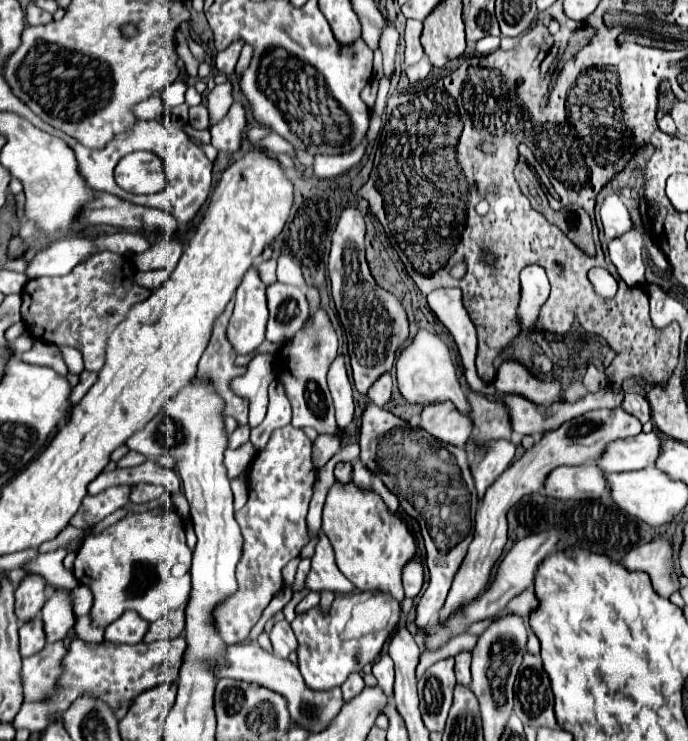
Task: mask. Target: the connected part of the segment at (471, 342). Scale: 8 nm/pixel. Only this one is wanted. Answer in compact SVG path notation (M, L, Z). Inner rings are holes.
M441 288L427 296L429 308L437 316L437 320L449 330L451 338L457 344L463 374L469 388L481 394L497 394L493 384L483 384L475 372L475 359L478 346L477 332L467 310L461 302L461 290L459 288Z

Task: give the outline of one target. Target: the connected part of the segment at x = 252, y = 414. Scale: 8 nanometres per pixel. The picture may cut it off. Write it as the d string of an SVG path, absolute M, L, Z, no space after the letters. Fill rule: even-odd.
M257 352L247 366L247 372L241 378L235 378L235 394L249 398L249 424L255 428L267 412L267 388L275 380L273 356Z

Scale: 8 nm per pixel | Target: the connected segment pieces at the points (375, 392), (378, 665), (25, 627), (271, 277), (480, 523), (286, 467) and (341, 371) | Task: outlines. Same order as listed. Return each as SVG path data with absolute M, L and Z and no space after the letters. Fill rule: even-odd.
M383 374L373 386L371 390L367 392L367 398L377 404L377 406L383 406L389 402L391 398L391 386L393 386L393 380L391 380L391 374Z
M383 652L375 662L373 662L373 676L379 682L379 688L387 698L393 696L393 660L387 652Z
M33 618L29 622L23 622L19 628L19 638L21 638L21 656L31 656L45 646L45 630L43 630L43 620Z
M275 258L265 260L265 262L257 264L255 268L257 268L257 272L259 272L261 280L263 280L267 286L269 286L269 284L273 284L273 282L277 282L277 278L275 278Z
M601 408L587 412L583 416L577 416L569 422L563 422L557 430L547 432L537 444L533 444L517 462L513 462L487 490L485 502L481 502L477 516L475 516L475 538L469 544L469 552L457 570L451 590L447 594L445 606L441 608L437 620L439 624L445 624L447 618L455 612L461 612L463 606L473 602L489 584L491 570L499 556L503 554L503 548L507 544L507 512L521 500L521 496L527 496L531 492L539 492L543 488L543 480L547 478L547 472L557 466L579 466L585 462L593 462L599 458L599 452L617 438L635 436L641 432L641 422L635 420L635 416L627 414L623 408Z
M291 424L275 430L267 446L255 454L249 466L249 472L247 472L249 500L241 510L235 512L235 520L241 526L241 534L245 538L243 554L235 570L237 590L213 608L215 628L219 630L219 636L225 644L239 644L247 640L251 628L261 618L261 612L265 610L269 600L275 596L275 592L279 592L279 588L283 586L283 578L281 578L283 566L289 560L297 558L301 548L311 540L305 518L307 518L307 508L309 508L309 500L313 494L313 482L315 482L315 466L311 462L311 440L307 438L307 434L301 428L293 428Z
M337 356L329 366L329 390L335 402L337 424L339 428L347 428L353 422L355 404L353 404L353 386L347 378L343 356Z

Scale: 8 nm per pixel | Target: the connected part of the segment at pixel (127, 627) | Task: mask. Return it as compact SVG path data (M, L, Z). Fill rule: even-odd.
M125 612L119 620L111 622L105 628L105 640L119 644L137 644L143 640L147 628L149 624L137 612Z

